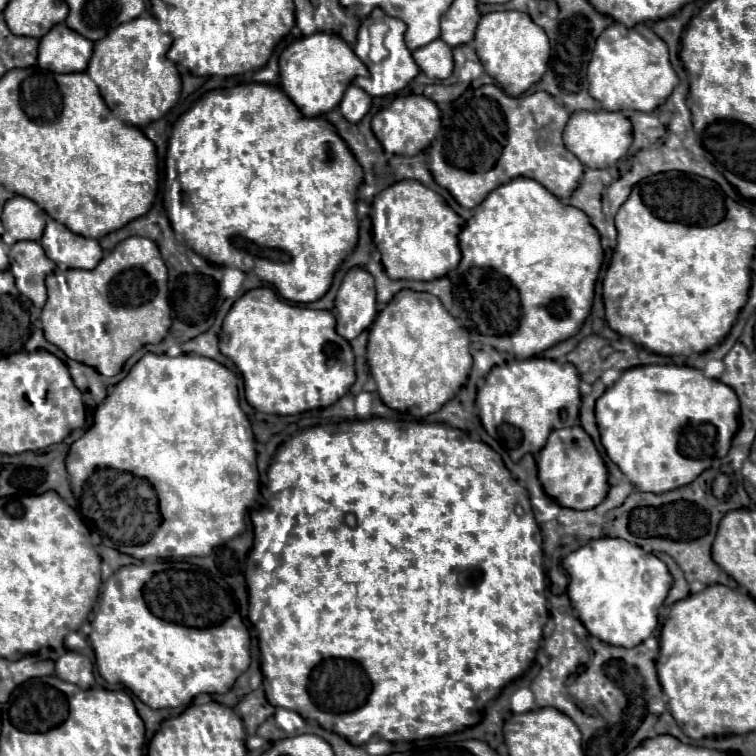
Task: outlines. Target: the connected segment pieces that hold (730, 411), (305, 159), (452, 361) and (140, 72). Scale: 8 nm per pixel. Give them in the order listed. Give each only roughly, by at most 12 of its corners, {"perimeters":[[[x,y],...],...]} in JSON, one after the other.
{"perimeters":[[[700,369],[622,371],[596,401],[606,455],[640,489],[724,457],[738,397]],[[266,83],[172,127],[164,207],[214,265],[318,301],[362,167]],[[402,289],[368,333],[384,405],[426,417],[472,367],[438,297]],[[138,17],[94,43],[108,109],[146,127],[180,97],[172,37]]]}

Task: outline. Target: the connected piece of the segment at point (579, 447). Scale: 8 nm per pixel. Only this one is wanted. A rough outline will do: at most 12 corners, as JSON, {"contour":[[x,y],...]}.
{"contour":[[580,425],[556,429],[538,479],[570,509],[592,509],[608,471]]}

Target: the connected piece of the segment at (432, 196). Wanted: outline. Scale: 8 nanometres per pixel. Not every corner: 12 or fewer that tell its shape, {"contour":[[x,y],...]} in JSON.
{"contour":[[420,181],[372,203],[390,279],[432,281],[460,263],[462,219]]}

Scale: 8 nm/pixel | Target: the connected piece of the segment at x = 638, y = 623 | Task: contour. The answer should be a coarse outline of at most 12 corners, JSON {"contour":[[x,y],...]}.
{"contour":[[620,537],[564,557],[592,637],[636,647],[672,587],[666,563]]}

